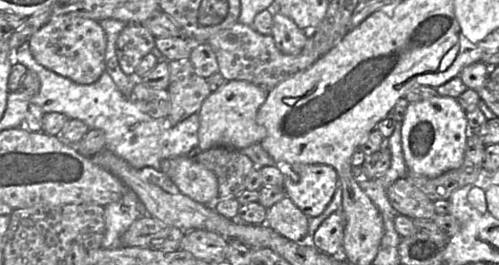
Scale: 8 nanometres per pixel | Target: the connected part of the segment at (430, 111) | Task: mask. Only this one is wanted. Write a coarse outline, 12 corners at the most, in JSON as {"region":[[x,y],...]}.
{"region":[[454,97],[409,102],[408,170],[433,178],[461,166],[468,129]]}

